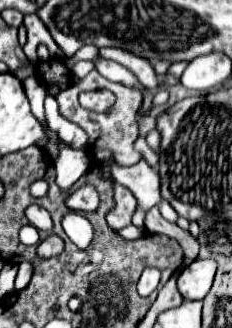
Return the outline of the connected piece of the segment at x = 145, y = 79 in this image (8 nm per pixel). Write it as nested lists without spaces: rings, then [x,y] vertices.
[[[101,48],[99,56],[105,60],[113,60],[125,68],[129,68],[143,86],[147,88],[157,88],[157,76],[153,72],[151,62],[147,62],[145,58],[139,58],[127,50],[119,50],[119,48]]]

